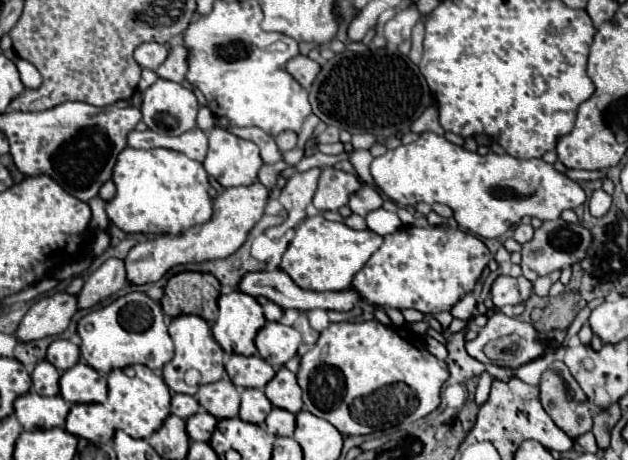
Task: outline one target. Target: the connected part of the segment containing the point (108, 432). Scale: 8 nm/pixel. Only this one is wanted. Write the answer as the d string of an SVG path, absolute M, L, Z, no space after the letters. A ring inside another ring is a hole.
M102 404L94 406L72 406L66 416L66 426L70 434L92 440L110 442L114 436L114 416Z

